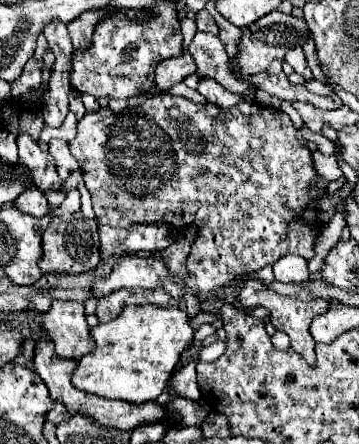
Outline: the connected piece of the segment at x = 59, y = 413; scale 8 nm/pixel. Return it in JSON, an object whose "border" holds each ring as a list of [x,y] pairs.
{"border":[[[56,402],[56,404],[54,404],[54,408],[48,412],[48,420],[50,420],[50,422],[54,422],[54,424],[64,422],[66,418],[70,418],[70,414],[68,414],[68,410],[66,410],[60,402]]]}

